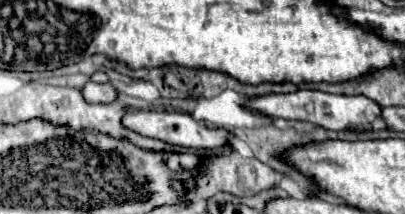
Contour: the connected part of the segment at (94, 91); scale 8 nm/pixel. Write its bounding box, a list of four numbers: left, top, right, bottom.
[82,82,118,104]

